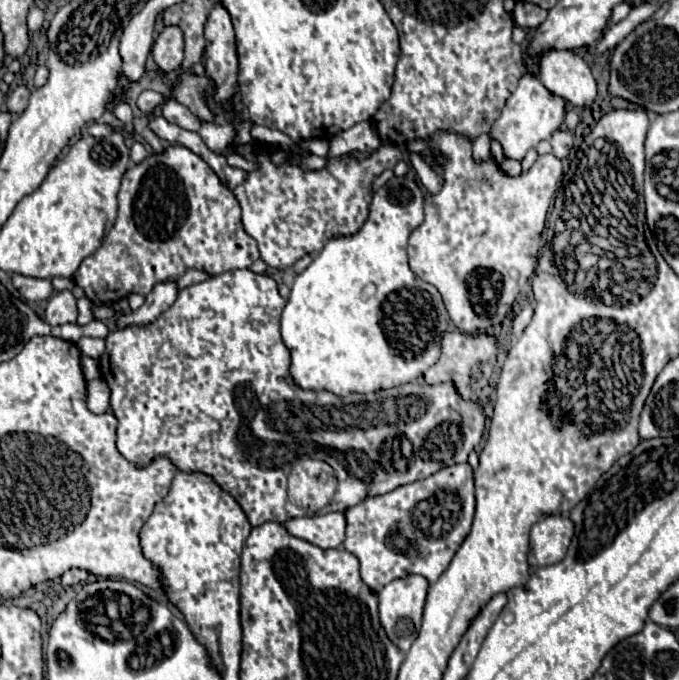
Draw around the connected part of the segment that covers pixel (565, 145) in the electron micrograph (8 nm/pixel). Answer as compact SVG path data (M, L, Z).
M556 130L556 132L552 134L550 142L552 142L554 154L562 160L562 158L566 158L566 156L568 156L570 148L574 146L574 136L572 136L572 132L566 132L566 130Z

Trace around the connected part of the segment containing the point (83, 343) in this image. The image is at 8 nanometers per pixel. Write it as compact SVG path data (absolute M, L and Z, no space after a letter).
M80 338L76 342L76 346L80 348L82 354L86 354L90 358L100 358L100 354L104 352L104 340L102 338Z

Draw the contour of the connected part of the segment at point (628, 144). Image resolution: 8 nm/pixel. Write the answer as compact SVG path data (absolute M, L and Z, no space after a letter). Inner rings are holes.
M612 110L604 114L596 128L584 138L584 142L590 142L588 146L594 146L596 138L604 138L608 142L614 142L620 152L622 160L630 164L630 172L634 178L634 190L642 190L642 174L644 174L644 138L648 130L648 116L646 112L634 112L634 110Z

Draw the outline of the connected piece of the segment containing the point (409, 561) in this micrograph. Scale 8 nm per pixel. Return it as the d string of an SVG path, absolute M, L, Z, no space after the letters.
M454 464L430 478L400 486L384 496L370 496L348 508L344 548L360 560L360 576L374 592L406 574L420 574L434 584L468 536L472 516L472 468L470 464Z

